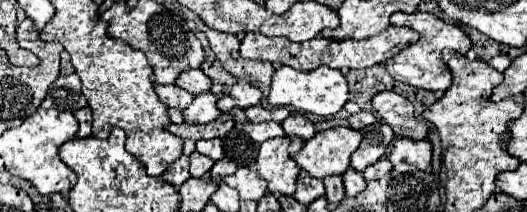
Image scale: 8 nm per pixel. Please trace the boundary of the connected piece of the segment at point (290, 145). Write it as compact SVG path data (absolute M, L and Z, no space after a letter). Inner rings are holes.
M278 137L268 139L260 145L256 165L260 177L268 181L270 193L294 195L296 177L300 173L294 155L300 151L302 143L304 141L300 137Z

